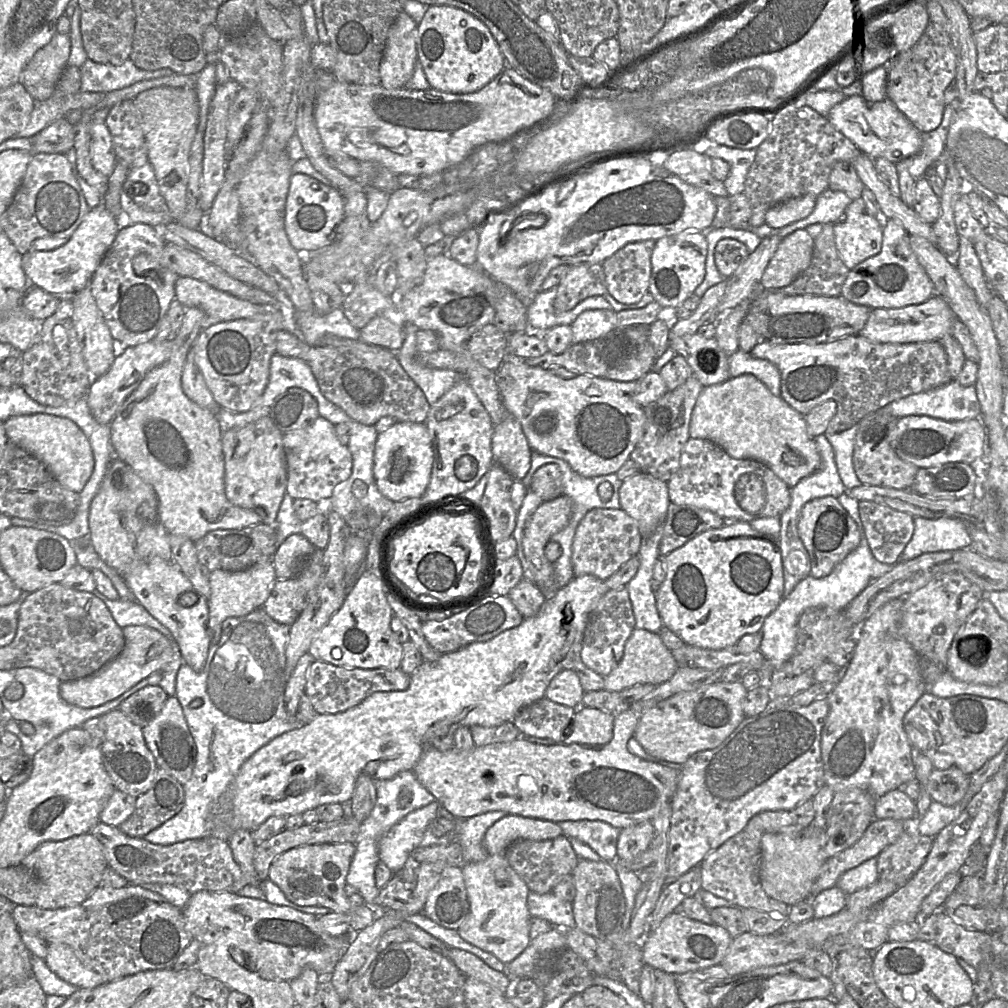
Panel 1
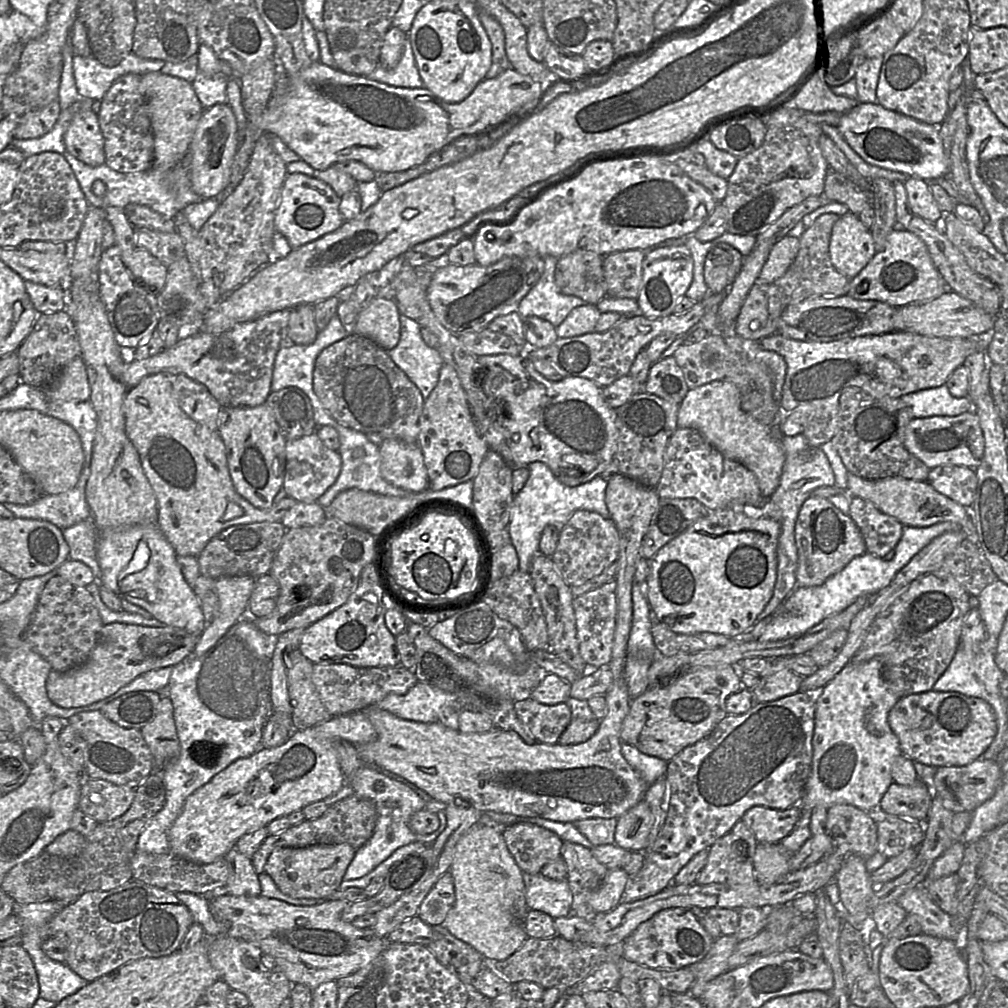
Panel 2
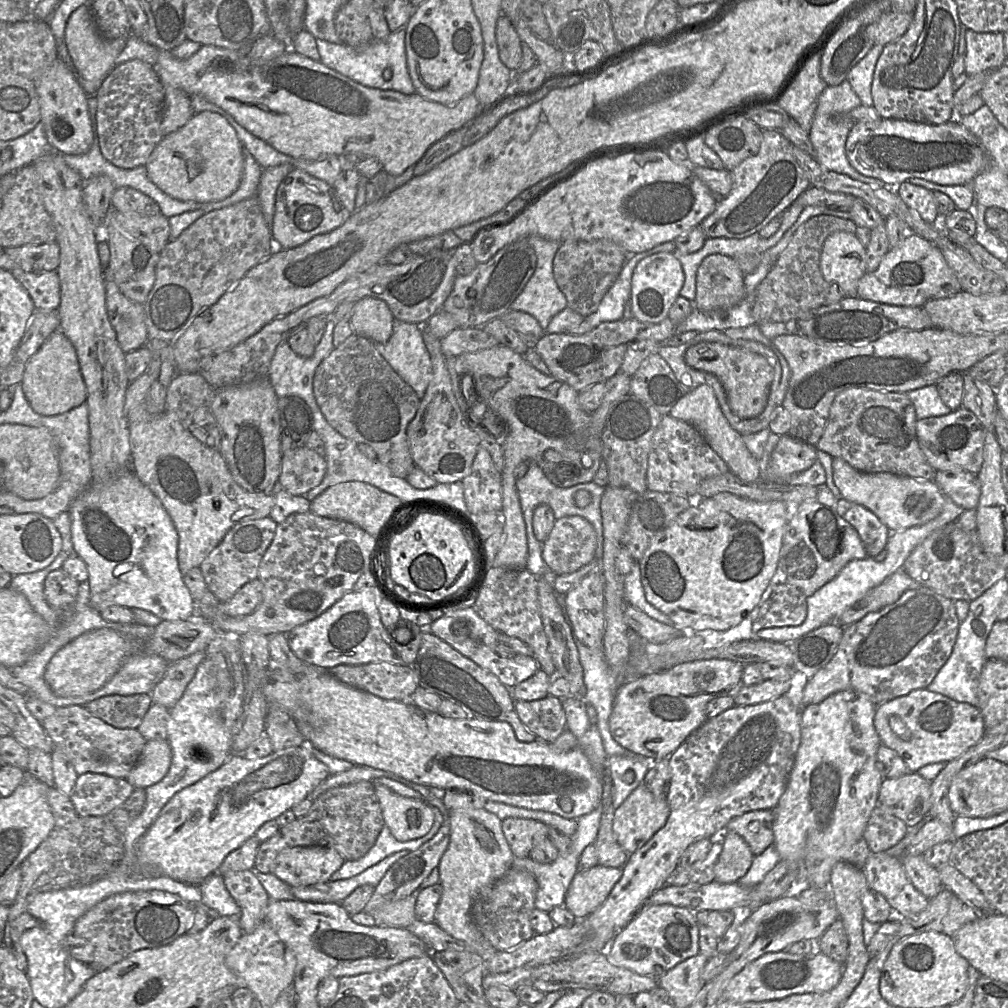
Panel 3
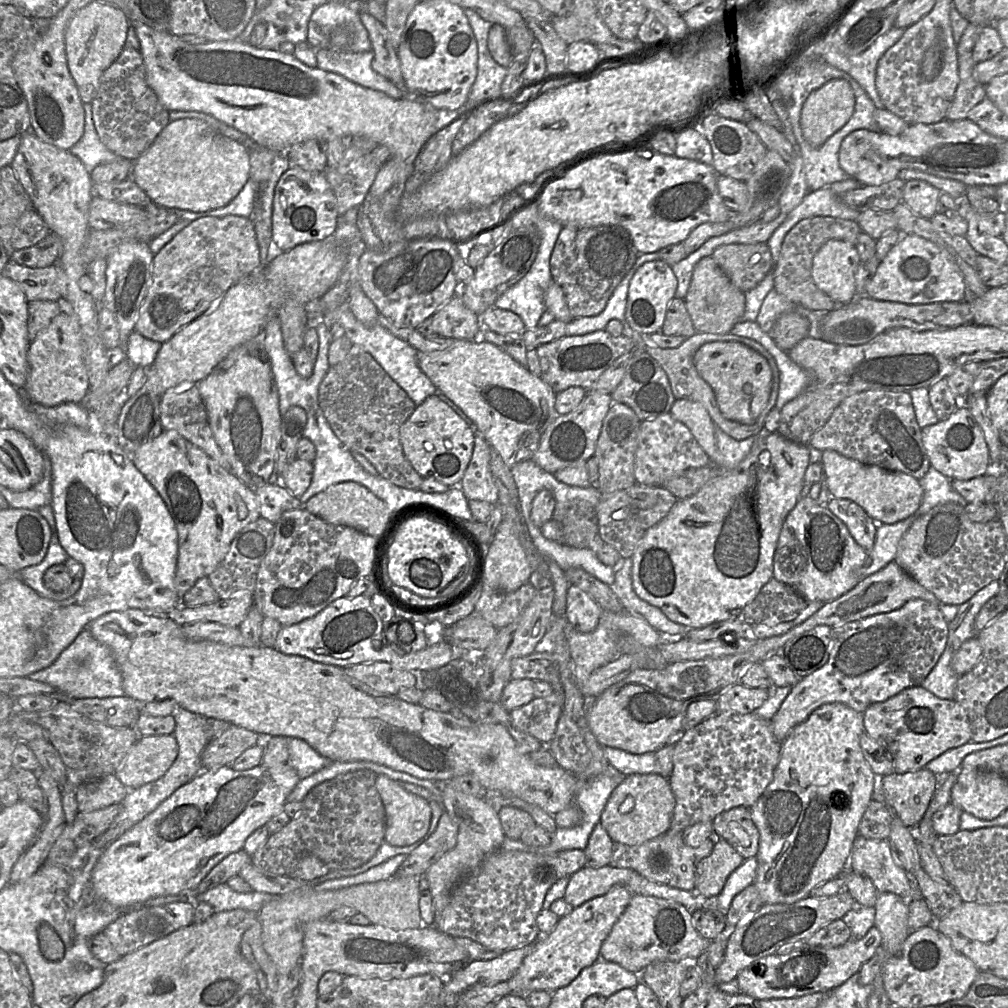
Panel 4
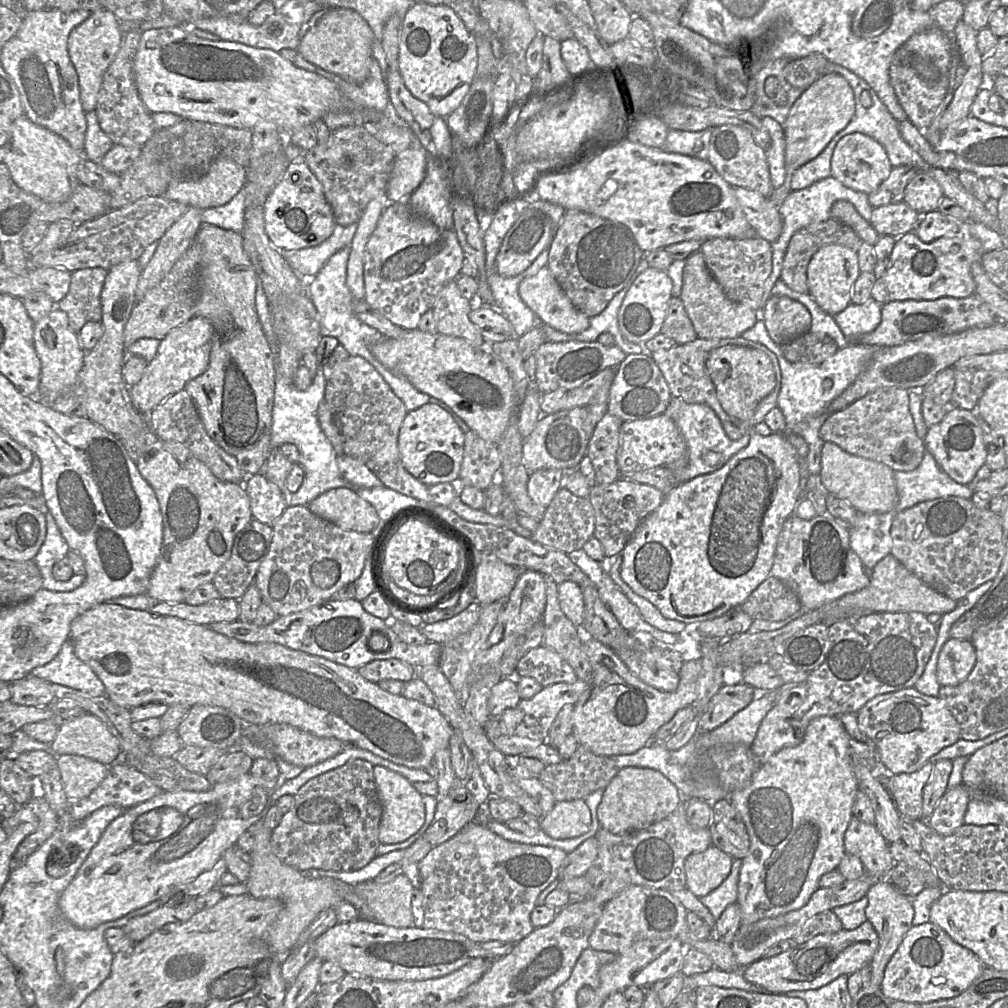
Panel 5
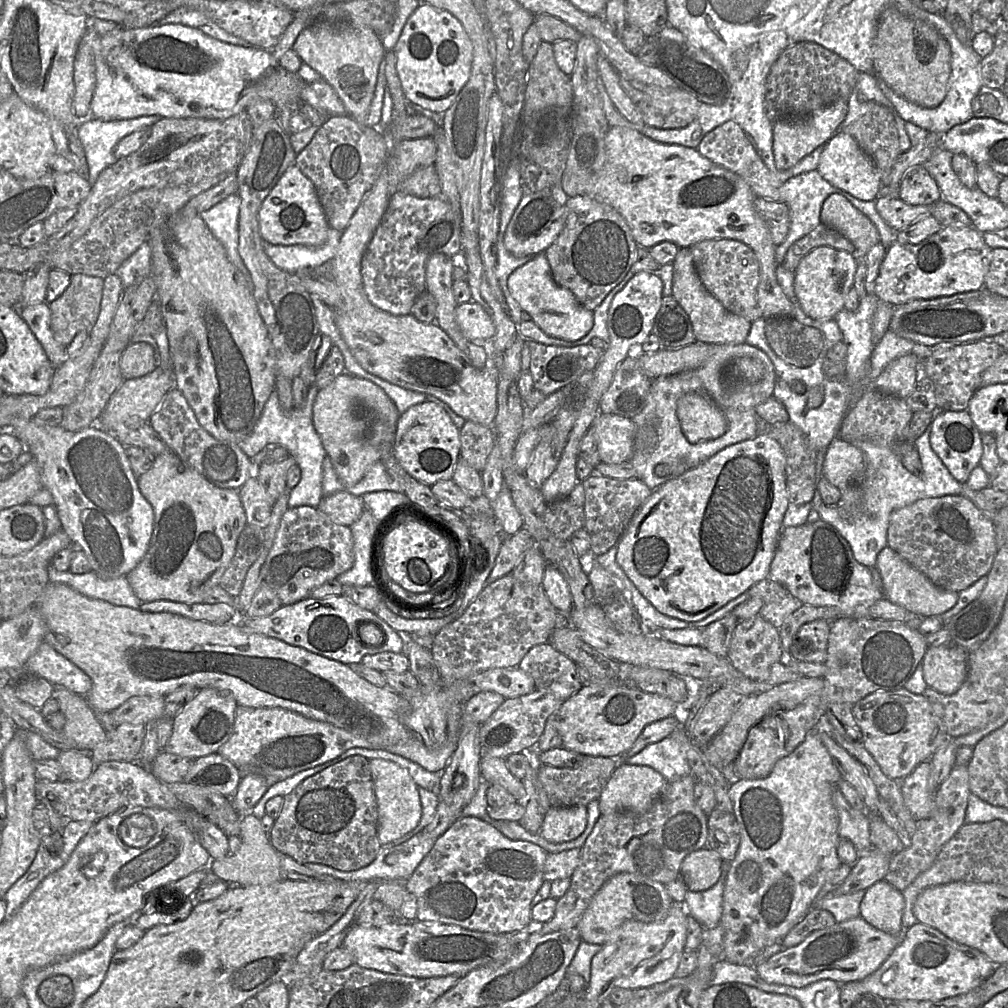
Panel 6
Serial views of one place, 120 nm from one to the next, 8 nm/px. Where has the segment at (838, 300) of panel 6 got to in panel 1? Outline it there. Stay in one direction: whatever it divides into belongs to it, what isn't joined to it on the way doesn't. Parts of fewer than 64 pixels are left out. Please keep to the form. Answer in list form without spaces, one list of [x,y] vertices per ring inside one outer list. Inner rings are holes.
[[[861,197],[851,201],[841,219],[833,224],[833,232],[838,255],[850,270],[881,251],[883,221],[866,212]]]

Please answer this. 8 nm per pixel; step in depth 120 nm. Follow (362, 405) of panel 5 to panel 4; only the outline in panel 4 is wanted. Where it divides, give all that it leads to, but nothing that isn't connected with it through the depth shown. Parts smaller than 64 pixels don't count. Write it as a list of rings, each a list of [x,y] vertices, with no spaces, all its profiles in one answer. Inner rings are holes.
[[[352,344],[345,359],[327,371],[318,400],[331,429],[351,452],[362,454],[391,483],[419,489],[423,478],[406,459],[400,442],[400,428],[416,405],[370,353]]]

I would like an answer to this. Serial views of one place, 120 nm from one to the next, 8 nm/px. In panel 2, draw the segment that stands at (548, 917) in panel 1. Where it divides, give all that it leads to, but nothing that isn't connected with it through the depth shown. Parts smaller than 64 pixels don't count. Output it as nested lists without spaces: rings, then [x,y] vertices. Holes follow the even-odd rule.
[[[522,872],[527,906],[553,919],[572,914],[573,896],[568,879],[554,880],[541,873]]]

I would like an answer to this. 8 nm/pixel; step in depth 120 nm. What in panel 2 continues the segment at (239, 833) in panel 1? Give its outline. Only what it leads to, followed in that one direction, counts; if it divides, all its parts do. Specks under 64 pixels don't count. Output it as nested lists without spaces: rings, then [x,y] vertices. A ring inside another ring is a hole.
[[[231,848],[225,855],[228,863],[228,881],[226,889],[229,895],[234,896],[259,896],[261,886],[250,858]]]

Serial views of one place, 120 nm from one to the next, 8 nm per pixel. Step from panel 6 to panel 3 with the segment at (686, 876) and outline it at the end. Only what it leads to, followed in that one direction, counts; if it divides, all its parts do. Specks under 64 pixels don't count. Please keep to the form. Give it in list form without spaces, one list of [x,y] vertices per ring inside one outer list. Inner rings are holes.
[[[735,832],[722,833],[723,848],[714,865],[715,882],[738,882],[749,870],[754,854],[745,840]]]

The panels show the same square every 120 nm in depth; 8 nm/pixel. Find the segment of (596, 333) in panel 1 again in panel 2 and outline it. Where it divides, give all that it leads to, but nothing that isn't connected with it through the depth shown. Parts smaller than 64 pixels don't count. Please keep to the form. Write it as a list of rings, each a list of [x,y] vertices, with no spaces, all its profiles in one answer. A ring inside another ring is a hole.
[[[585,304],[575,307],[556,327],[557,336],[568,338],[593,332],[600,316],[601,312],[596,305]]]

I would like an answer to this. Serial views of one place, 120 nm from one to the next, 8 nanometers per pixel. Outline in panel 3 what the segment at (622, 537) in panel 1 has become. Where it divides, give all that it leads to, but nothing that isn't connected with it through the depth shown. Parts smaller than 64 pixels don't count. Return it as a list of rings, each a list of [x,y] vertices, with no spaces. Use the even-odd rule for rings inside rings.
[[[581,516],[556,519],[543,543],[543,560],[553,576],[570,574],[595,561],[596,533]]]

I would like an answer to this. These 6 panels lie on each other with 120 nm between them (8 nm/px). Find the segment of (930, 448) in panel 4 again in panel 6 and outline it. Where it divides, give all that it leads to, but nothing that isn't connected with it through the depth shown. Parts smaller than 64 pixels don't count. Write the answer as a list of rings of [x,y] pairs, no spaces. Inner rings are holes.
[[[937,411],[930,424],[929,442],[952,477],[960,483],[966,483],[982,456],[981,433],[973,424],[968,411]]]

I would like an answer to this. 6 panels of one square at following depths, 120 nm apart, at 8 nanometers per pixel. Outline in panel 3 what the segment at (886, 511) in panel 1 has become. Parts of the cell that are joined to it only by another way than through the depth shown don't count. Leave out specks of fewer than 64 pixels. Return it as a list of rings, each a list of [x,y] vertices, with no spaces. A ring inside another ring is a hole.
[[[841,498],[836,511],[857,531],[868,556],[875,557],[886,547],[891,531],[871,510]]]

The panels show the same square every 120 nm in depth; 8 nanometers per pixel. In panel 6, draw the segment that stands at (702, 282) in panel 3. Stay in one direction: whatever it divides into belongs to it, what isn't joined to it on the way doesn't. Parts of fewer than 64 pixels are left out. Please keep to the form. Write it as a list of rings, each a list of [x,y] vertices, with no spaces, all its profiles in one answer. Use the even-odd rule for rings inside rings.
[[[679,249],[672,264],[672,296],[689,316],[696,341],[710,345],[745,343],[752,323],[742,316],[729,312],[705,289],[697,274],[691,249]]]

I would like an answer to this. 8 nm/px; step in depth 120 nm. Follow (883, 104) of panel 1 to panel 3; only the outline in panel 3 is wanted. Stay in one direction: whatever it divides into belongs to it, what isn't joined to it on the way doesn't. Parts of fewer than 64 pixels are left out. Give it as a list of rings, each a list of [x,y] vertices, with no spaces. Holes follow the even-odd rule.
[[[958,118],[943,124],[901,119],[856,122],[848,133],[845,150],[855,170],[888,186],[899,185],[910,178],[922,178],[941,185],[970,185],[988,166],[984,147]]]

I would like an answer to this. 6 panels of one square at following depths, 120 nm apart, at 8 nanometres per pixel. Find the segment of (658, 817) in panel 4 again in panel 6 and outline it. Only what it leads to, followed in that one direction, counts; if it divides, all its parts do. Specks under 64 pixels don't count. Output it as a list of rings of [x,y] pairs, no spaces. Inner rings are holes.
[[[618,763],[598,799],[600,813],[601,815],[614,812],[643,814],[653,806],[667,783],[663,775],[649,766]]]

